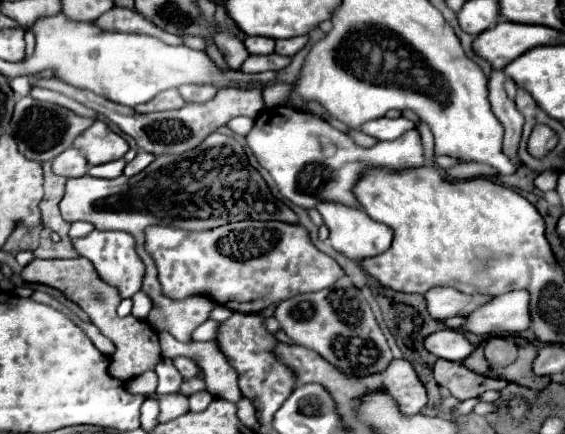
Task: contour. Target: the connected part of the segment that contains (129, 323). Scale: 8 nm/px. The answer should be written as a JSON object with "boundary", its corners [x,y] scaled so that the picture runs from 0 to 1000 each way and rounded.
{"boundary":[[[131,594],[131,599],[57,599],[39,622],[42,650],[67,650],[81,654],[88,664],[106,668],[120,691],[135,696],[159,733],[159,742],[173,753],[177,765],[195,779],[205,797],[205,809],[196,820],[191,846],[193,862],[225,880],[234,866],[244,866],[258,853],[273,853],[276,839],[287,829],[285,802],[276,760],[265,756],[258,737],[241,737],[234,728],[212,733],[205,724],[205,710],[212,700],[212,677],[195,654],[184,654],[177,636],[170,636],[170,622],[156,594]]]}

